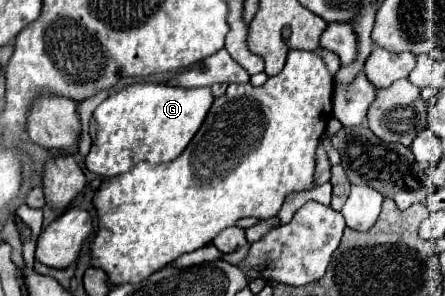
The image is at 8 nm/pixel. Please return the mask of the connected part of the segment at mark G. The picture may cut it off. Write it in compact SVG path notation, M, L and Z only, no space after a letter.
M134 83L102 101L90 119L92 149L86 157L88 171L100 177L116 177L138 161L174 161L200 129L214 95L210 87L178 87L166 83Z

